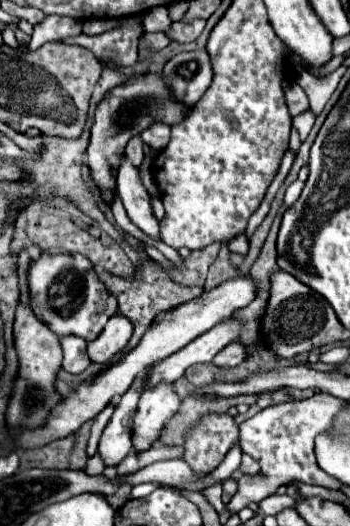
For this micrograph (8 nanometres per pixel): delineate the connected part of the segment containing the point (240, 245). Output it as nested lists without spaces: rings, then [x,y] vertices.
[[[245,233],[237,235],[235,239],[231,239],[231,243],[229,243],[229,249],[231,249],[233,253],[241,253],[241,255],[247,255],[247,251],[249,251],[249,241],[247,241]]]

